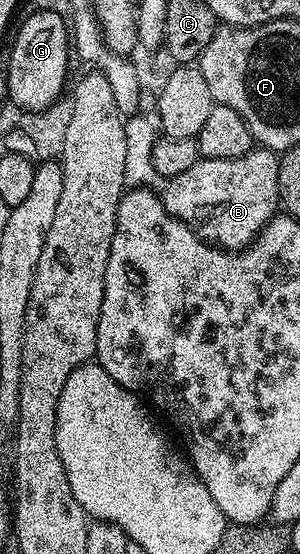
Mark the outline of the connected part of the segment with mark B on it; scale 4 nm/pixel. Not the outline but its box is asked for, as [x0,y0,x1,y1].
[161,146,280,250]

